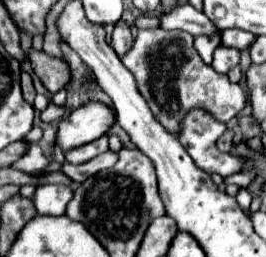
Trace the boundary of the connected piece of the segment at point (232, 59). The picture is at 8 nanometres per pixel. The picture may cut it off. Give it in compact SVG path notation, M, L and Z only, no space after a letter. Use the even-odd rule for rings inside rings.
M219 46L213 54L211 66L217 73L227 73L229 69L233 69L240 62L240 52L233 48ZM223 63L223 65L219 65Z

